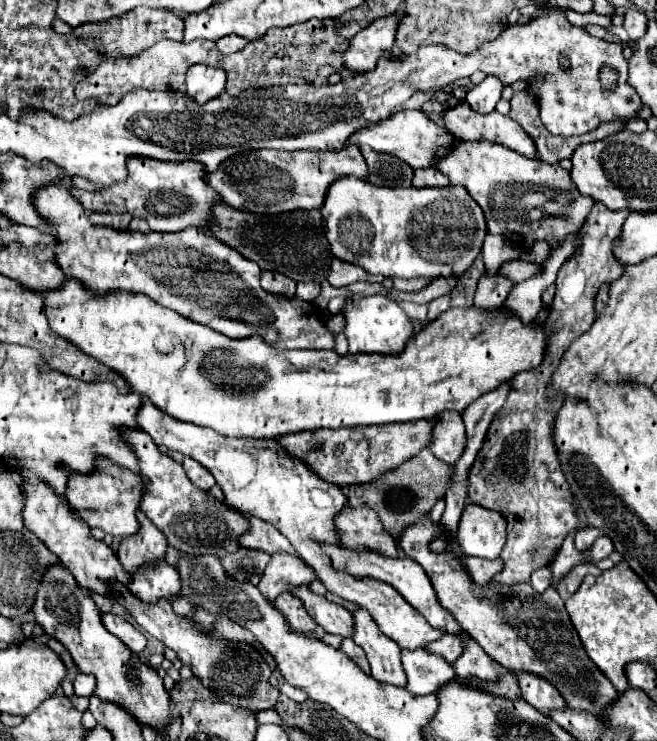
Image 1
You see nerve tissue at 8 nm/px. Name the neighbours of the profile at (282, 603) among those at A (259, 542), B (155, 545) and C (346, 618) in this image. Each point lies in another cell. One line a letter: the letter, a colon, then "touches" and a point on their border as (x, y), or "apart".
A: apart
B: apart
C: touches (304, 608)

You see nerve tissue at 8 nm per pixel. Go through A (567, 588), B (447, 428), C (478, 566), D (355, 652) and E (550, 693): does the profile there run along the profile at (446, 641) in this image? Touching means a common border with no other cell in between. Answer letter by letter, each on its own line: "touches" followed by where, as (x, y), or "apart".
A: apart
B: apart
C: apart
D: apart
E: apart

